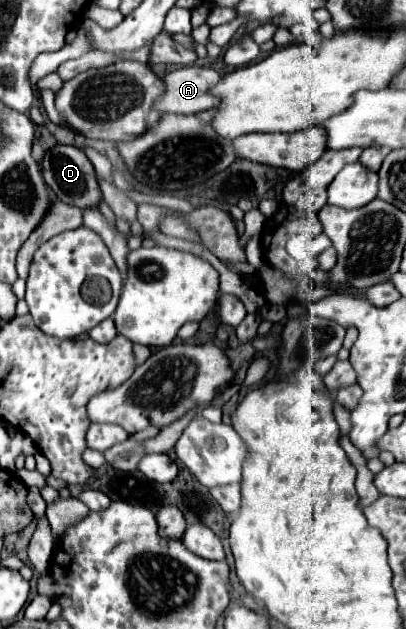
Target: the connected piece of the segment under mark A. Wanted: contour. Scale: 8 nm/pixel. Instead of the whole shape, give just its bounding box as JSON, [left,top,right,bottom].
[155,67,223,115]

